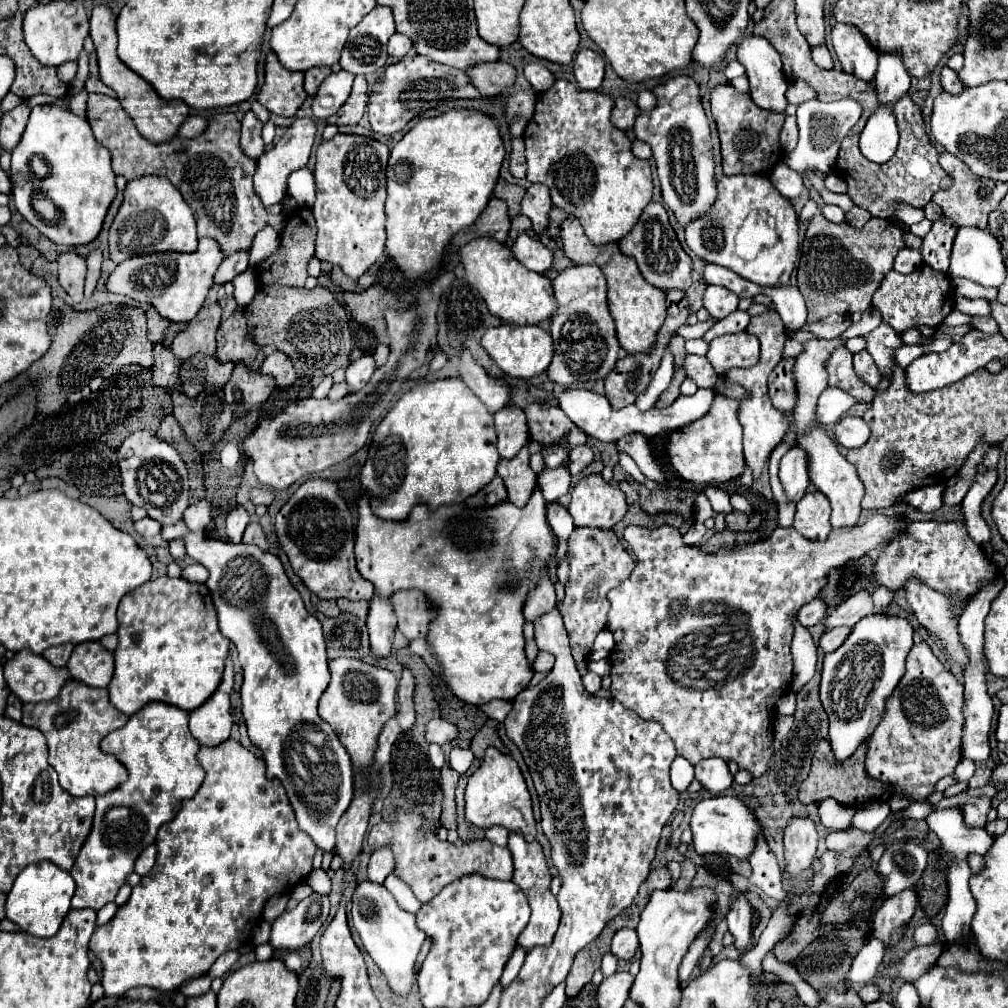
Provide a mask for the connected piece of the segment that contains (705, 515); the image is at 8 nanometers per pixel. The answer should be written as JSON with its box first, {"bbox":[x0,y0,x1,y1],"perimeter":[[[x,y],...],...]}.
{"bbox":[695,493,715,523],"perimeter":[[[703,493],[697,495],[697,499],[695,499],[695,519],[703,523],[703,521],[707,521],[713,515],[715,515],[715,511],[711,509],[711,503],[707,501],[707,497]]]}

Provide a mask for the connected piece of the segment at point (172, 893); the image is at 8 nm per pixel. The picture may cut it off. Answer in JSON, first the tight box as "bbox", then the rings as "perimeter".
{"bbox":[89,739,315,997],"perimeter":[[[227,739],[221,745],[215,747],[201,747],[197,753],[197,759],[201,761],[203,769],[205,769],[205,781],[199,787],[199,791],[195,793],[193,799],[185,799],[181,801],[181,809],[177,811],[175,819],[161,825],[157,839],[155,839],[155,847],[157,847],[157,861],[155,867],[141,879],[141,883],[137,887],[133,887],[133,893],[129,897],[129,901],[125,905],[119,907],[117,915],[105,923],[95,927],[91,941],[89,941],[89,949],[97,955],[97,959],[103,965],[101,971],[101,983],[105,989],[107,997],[123,997],[125,991],[133,989],[133,987],[153,987],[159,991],[175,991],[179,989],[185,981],[189,979],[197,979],[207,975],[207,971],[211,969],[211,965],[215,963],[215,959],[231,949],[241,949],[243,945],[249,943],[249,937],[255,929],[255,925],[261,919],[261,909],[265,905],[267,899],[271,899],[273,895],[279,893],[289,893],[293,891],[295,885],[299,885],[301,881],[305,881],[309,877],[309,873],[313,871],[313,853],[315,853],[315,845],[313,839],[307,833],[301,833],[297,819],[293,817],[293,807],[289,805],[289,797],[281,785],[281,781],[277,779],[269,779],[265,775],[265,761],[255,757],[251,751],[247,751],[239,741],[235,739]]]}

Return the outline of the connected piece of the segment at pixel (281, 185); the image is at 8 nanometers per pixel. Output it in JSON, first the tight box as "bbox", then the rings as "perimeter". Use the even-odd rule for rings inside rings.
{"bbox":[253,119,315,207],"perimeter":[[[295,119],[293,125],[287,127],[285,135],[275,143],[275,147],[257,159],[257,171],[253,175],[253,185],[255,185],[255,193],[261,197],[265,207],[283,201],[283,197],[287,195],[287,177],[295,169],[301,169],[307,165],[307,159],[309,159],[311,147],[313,147],[313,139],[315,139],[315,121],[313,119]]]}

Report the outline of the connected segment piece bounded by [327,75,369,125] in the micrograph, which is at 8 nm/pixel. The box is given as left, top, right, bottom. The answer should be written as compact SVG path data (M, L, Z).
M357 75L349 99L345 101L345 105L333 117L327 117L327 123L333 123L333 125L357 125L363 111L365 111L365 105L367 105L367 97L369 97L367 93L369 91L367 91L365 77Z

